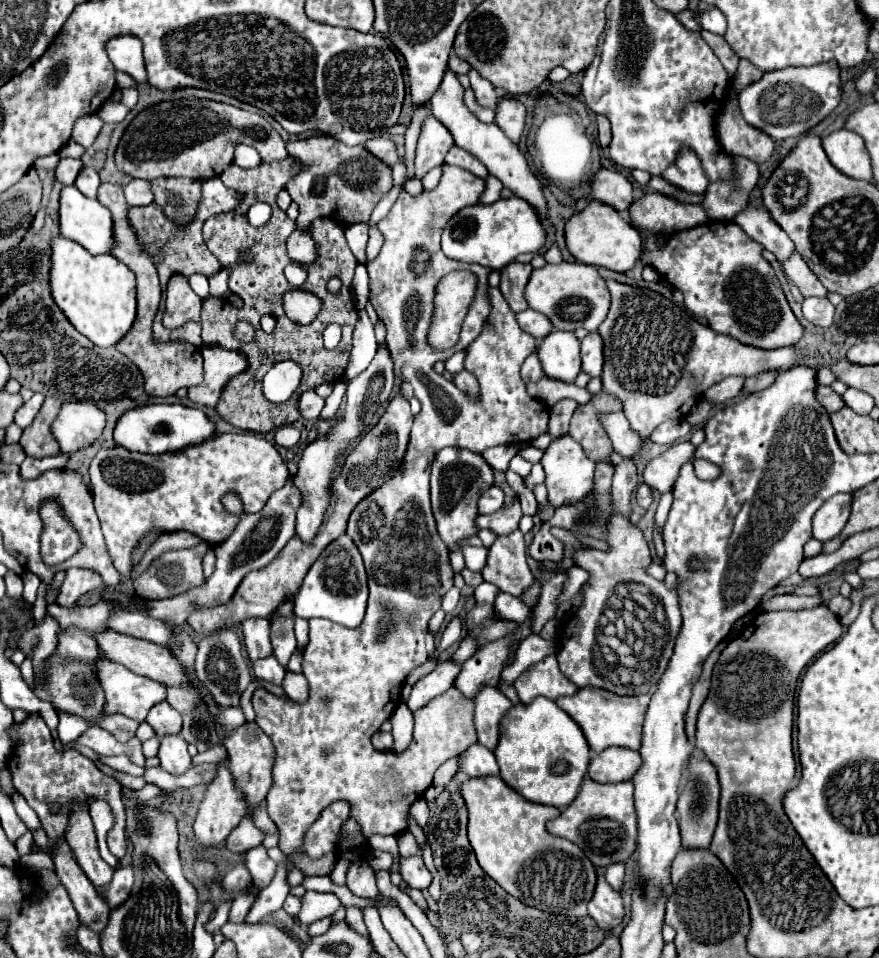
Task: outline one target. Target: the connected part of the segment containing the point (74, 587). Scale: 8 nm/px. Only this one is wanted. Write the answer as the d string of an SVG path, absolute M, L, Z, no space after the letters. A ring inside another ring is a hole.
M68 568L56 603L60 606L74 607L86 592L96 590L98 586L102 586L102 580L98 574L90 570Z

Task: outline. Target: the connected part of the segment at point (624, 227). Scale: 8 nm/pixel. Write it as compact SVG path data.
M592 200L584 210L576 212L564 228L566 236L566 246L570 254L584 264L592 266L604 266L614 272L626 272L634 266L634 262L640 258L640 248L642 240L638 230L620 216L620 212L612 210L612 206Z

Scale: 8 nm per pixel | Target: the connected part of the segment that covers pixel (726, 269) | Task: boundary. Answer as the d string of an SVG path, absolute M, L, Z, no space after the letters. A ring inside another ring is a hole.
M708 222L700 224L690 230L682 230L672 234L666 244L658 246L656 236L646 238L646 254L644 264L654 266L674 288L682 290L684 294L684 306L696 314L698 318L706 318L708 326L714 332L728 334L734 340L756 346L762 350L774 350L782 346L794 346L800 336L804 336L804 328L794 316L794 312L788 306L788 300L782 292L780 280L774 274L774 268L764 260L762 246L756 244L738 224L734 222Z

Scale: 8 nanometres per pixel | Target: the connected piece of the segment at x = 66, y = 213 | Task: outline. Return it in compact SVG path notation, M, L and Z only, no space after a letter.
M74 186L60 192L60 234L82 244L90 254L106 254L112 248L112 216L98 202L88 200Z

